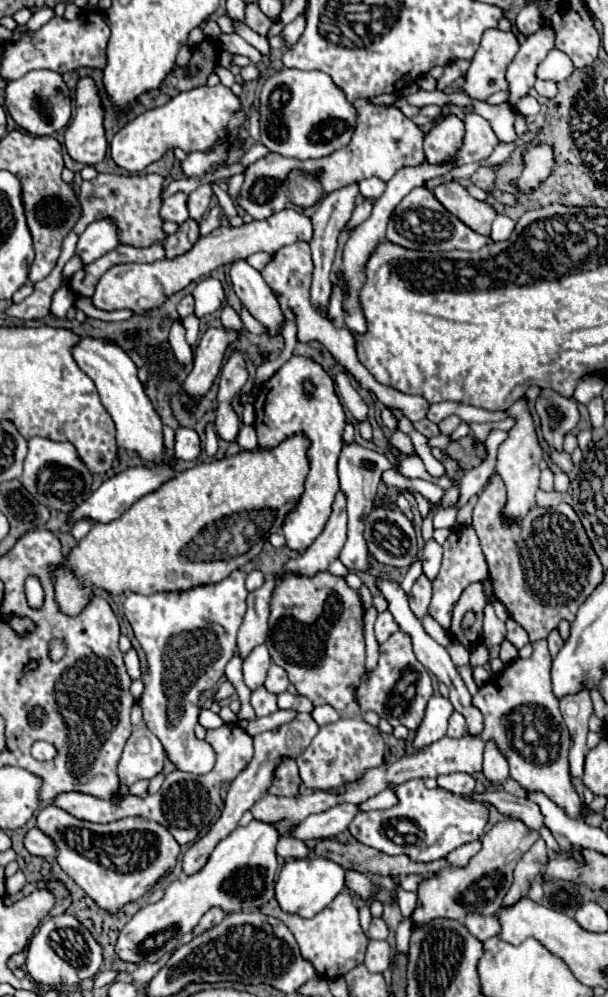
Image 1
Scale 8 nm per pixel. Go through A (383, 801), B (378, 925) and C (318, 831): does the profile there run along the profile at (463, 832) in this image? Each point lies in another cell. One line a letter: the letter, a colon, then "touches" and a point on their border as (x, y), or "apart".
A: touches (386, 808)
B: apart
C: touches (352, 819)

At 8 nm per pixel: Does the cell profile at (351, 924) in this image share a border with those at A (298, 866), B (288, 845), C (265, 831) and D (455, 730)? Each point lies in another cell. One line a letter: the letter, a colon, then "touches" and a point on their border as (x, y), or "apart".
A: touches (301, 915)
B: apart
C: touches (266, 904)
D: apart

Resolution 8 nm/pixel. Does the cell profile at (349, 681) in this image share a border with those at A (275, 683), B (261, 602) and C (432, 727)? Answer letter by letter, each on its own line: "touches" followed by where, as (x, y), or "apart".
A: touches (284, 669)
B: touches (269, 609)
C: apart

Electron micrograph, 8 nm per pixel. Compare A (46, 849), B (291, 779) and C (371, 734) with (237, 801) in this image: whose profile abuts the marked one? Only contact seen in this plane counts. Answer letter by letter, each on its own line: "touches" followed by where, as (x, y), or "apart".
A: apart
B: touches (275, 767)
C: touches (308, 744)

